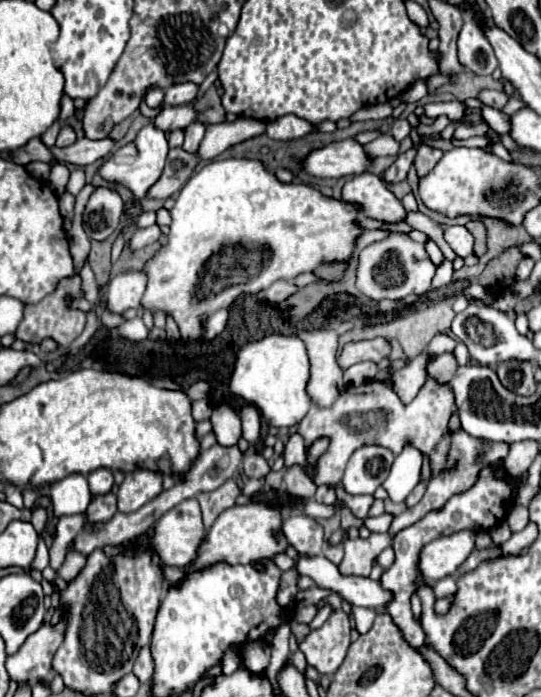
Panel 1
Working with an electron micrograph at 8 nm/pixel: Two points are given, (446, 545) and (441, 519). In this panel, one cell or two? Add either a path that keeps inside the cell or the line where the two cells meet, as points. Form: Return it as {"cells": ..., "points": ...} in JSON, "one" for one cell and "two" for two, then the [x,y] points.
{"cells":"two","points":[[420,577],[418,568],[419,553],[428,542],[435,540],[438,536],[454,534],[454,532],[465,529],[476,533]]}

